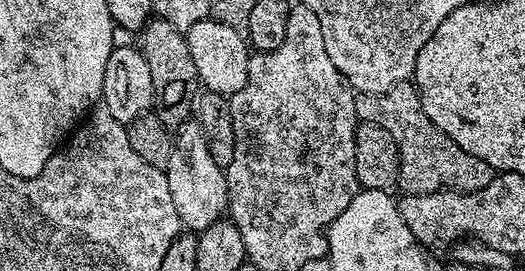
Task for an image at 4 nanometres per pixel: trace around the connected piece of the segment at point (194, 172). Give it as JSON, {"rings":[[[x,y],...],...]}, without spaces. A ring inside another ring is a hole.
{"rings":[[[194,122],[182,124],[174,133],[166,169],[169,194],[177,206],[179,223],[196,234],[224,219],[227,207],[227,174],[224,165],[213,162],[201,126]]]}

